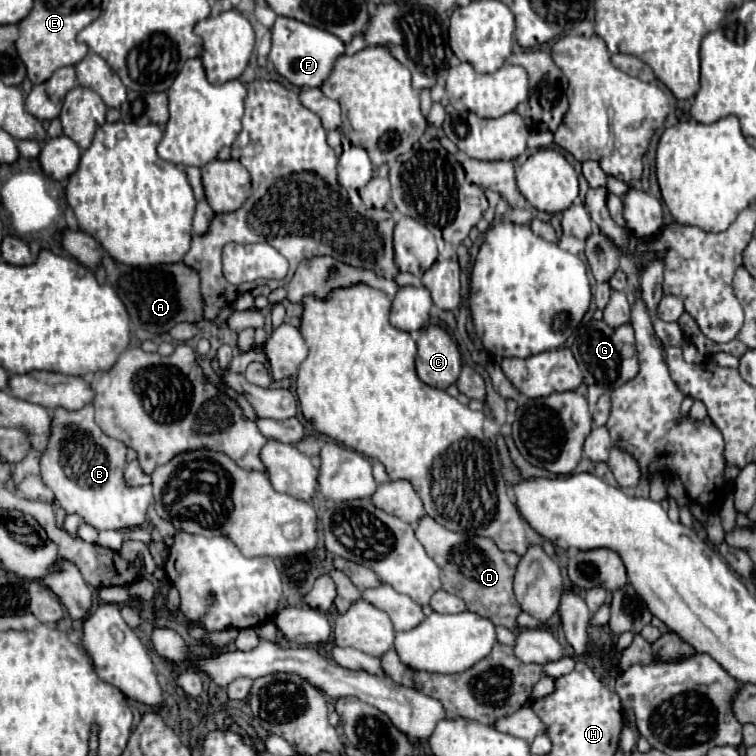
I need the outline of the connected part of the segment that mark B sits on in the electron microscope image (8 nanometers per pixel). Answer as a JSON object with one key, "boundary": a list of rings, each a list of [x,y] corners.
{"boundary":[[[88,404],[78,412],[56,410],[52,420],[52,438],[48,442],[48,450],[40,460],[42,480],[54,492],[56,502],[66,510],[66,514],[80,514],[90,526],[96,530],[120,530],[120,528],[134,528],[142,526],[146,520],[148,502],[154,502],[151,484],[140,488],[126,488],[124,486],[124,472],[126,466],[126,446],[114,438],[108,438],[100,426],[94,422],[94,406]]]}

